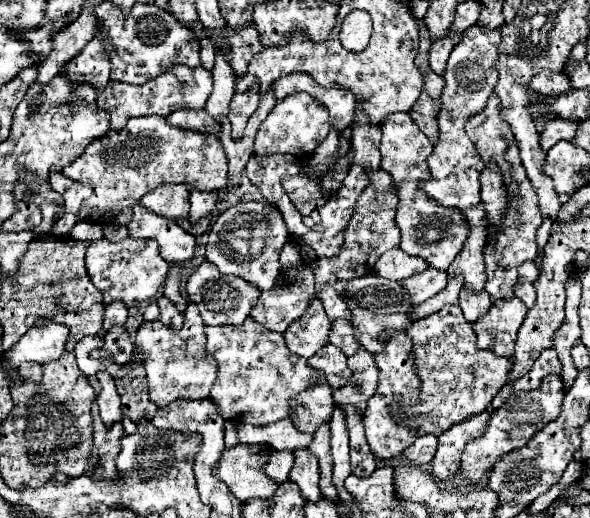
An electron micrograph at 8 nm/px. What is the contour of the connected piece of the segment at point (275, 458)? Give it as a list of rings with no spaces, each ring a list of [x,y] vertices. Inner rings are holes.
[[[276,452],[272,454],[272,458],[268,458],[268,464],[264,466],[264,472],[268,472],[268,476],[272,476],[272,480],[276,480],[278,484],[288,480],[288,472],[294,464],[294,456],[292,452]]]

